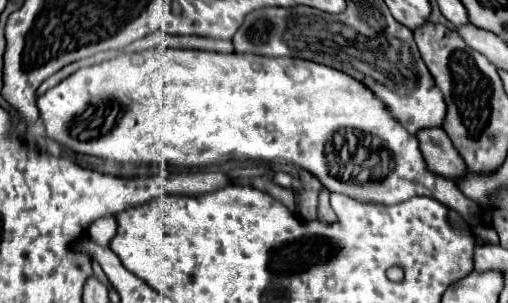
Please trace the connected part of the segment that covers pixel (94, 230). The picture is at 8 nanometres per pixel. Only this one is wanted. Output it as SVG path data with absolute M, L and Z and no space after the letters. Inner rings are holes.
M115 216L99 218L89 226L89 236L101 246L107 246L109 240L115 236L115 232L117 232Z

